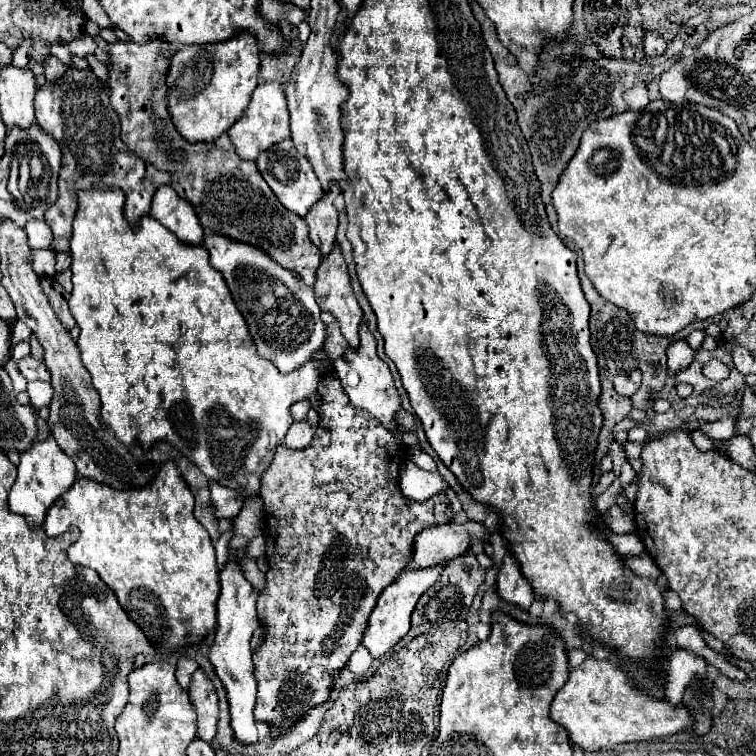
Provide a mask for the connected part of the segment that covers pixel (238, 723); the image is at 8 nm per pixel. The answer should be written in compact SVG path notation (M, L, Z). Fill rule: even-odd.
M231 557L225 563L225 569L221 571L221 595L219 595L219 603L217 603L219 627L215 631L215 637L213 637L213 643L209 649L209 661L215 667L215 673L227 691L233 737L241 745L257 743L257 727L255 727L255 717L253 717L257 681L253 675L255 667L251 661L251 647L249 647L251 635L259 627L257 611L255 611L257 597L259 597L259 591L243 577L243 571L241 571L237 559ZM225 601L227 601L227 607L225 607Z

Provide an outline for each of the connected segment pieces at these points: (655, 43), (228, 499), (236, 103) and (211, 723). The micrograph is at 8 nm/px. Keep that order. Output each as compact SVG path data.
M647 31L645 33L645 53L649 57L659 57L667 49L667 41L657 33L657 31Z
M209 481L211 507L215 511L215 519L231 519L239 513L245 497L234 489L227 489L215 481Z
M253 33L211 45L181 47L167 69L167 109L175 129L189 143L209 143L225 133L247 109L253 89L259 85L259 45Z
M197 669L189 687L189 701L197 711L197 727L199 727L199 739L211 743L215 733L217 733L217 715L219 715L219 705L217 705L217 693L213 689L213 683L209 677Z

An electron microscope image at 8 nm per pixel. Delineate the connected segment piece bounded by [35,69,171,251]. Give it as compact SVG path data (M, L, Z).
M67 69L65 77L55 83L45 83L35 95L37 123L61 145L61 173L59 173L59 199L45 213L45 221L53 231L53 251L69 251L71 225L77 213L77 191L83 189L111 189L117 187L125 193L125 219L137 227L143 215L149 215L151 199L161 185L171 183L171 175L141 163L133 151L121 141L121 123L109 103L109 87L93 79L89 69Z

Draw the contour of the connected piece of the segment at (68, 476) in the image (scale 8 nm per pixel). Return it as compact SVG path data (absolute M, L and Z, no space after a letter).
M53 437L45 439L43 443L33 443L33 447L21 455L21 463L17 467L17 479L9 491L9 509L11 513L23 515L29 527L39 527L45 521L47 509L65 491L69 491L69 487L73 487L75 479L77 469L73 467L73 461L61 451L61 447L57 447Z

